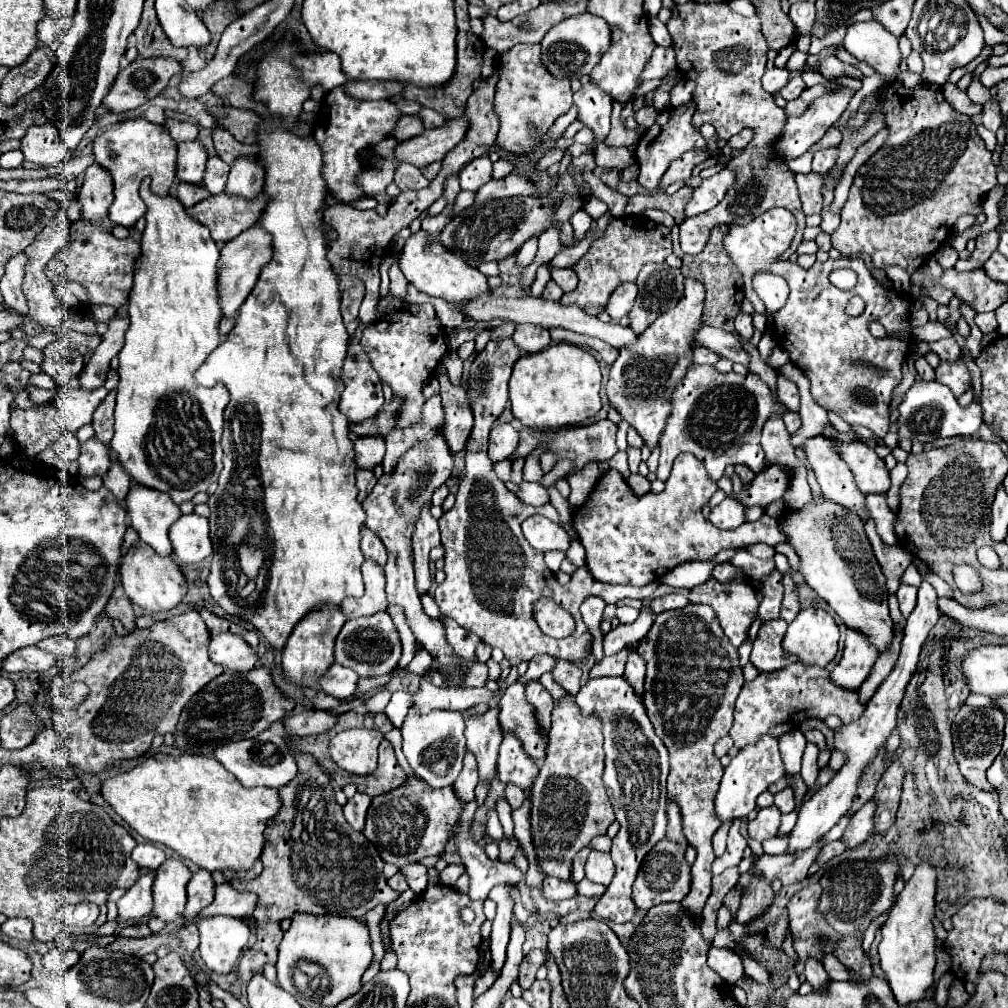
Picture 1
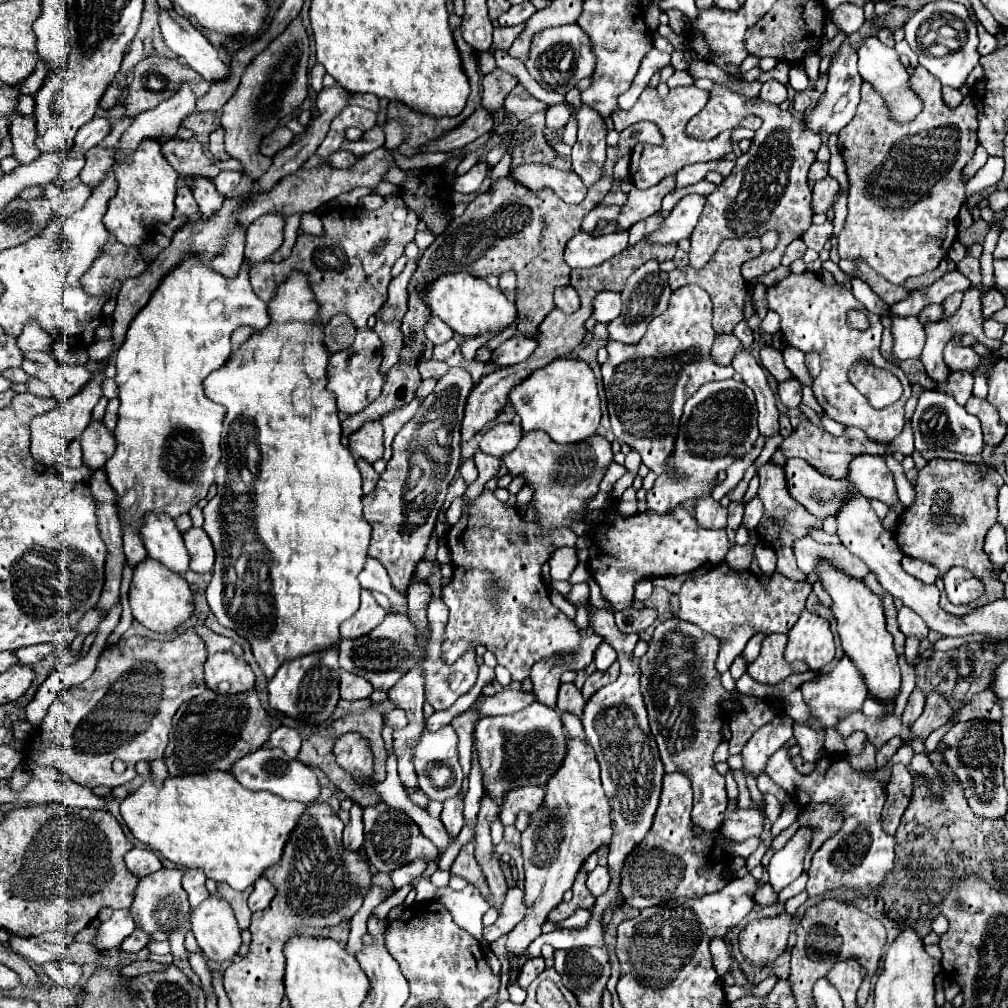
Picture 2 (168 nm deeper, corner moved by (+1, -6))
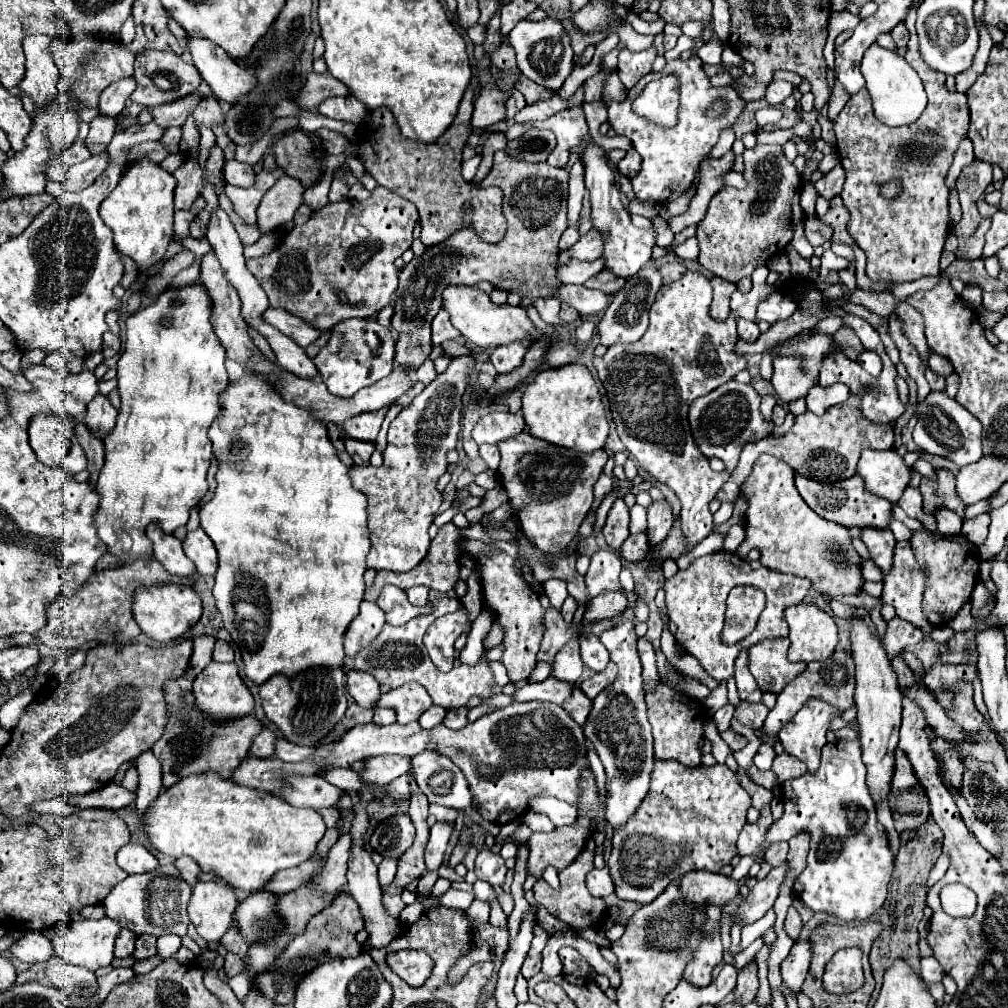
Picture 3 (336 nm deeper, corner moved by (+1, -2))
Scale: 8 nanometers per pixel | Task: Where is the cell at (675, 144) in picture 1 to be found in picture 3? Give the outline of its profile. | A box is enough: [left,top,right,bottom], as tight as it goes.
[607,57,745,205]

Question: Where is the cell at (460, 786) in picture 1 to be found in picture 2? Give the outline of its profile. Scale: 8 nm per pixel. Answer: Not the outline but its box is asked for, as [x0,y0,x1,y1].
[441,793,465,835]

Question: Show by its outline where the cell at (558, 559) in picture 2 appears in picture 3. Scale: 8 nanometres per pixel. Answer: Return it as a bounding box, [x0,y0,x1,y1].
[543,579,569,611]

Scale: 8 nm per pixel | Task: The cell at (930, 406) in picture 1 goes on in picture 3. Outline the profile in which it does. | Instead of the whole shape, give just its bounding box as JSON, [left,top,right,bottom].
[913,391,983,467]

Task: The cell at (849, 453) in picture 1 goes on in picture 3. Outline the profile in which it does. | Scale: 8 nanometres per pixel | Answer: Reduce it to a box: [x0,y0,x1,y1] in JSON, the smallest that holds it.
[857,449,911,503]

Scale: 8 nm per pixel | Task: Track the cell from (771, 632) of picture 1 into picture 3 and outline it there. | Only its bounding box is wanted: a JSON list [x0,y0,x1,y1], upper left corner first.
[749,639,807,695]

